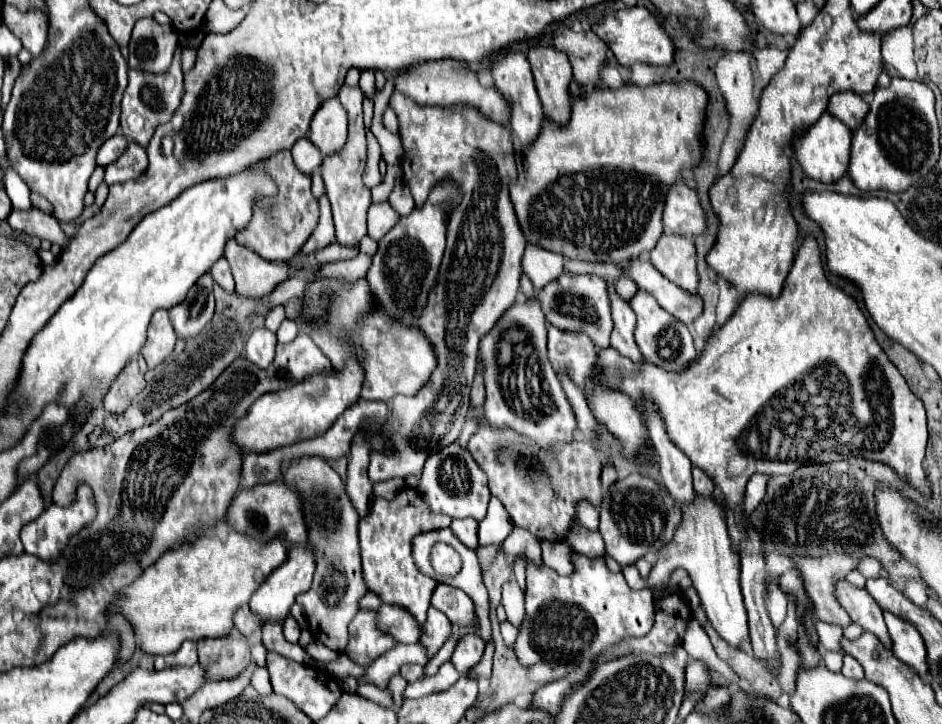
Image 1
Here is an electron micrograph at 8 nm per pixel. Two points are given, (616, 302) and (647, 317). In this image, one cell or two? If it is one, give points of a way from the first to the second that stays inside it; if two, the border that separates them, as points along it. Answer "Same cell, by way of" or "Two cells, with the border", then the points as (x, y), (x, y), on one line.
Two cells, with the border (629, 301), (637, 318), (634, 332), (635, 341), (644, 357), (644, 361)

